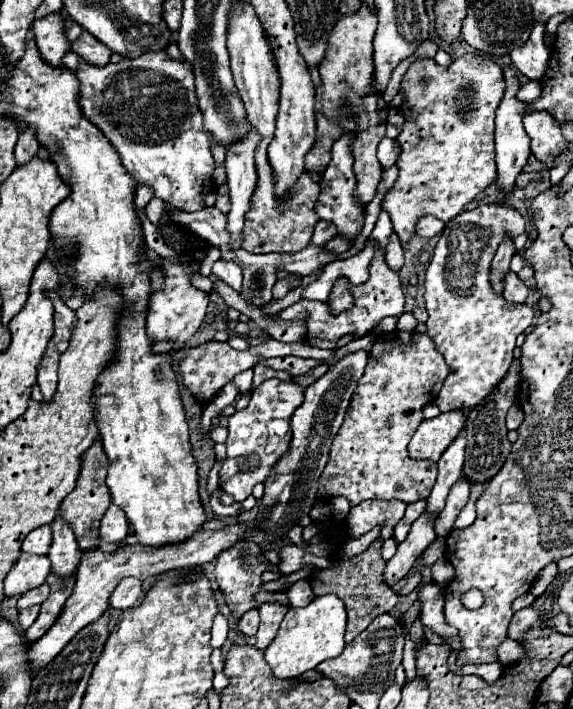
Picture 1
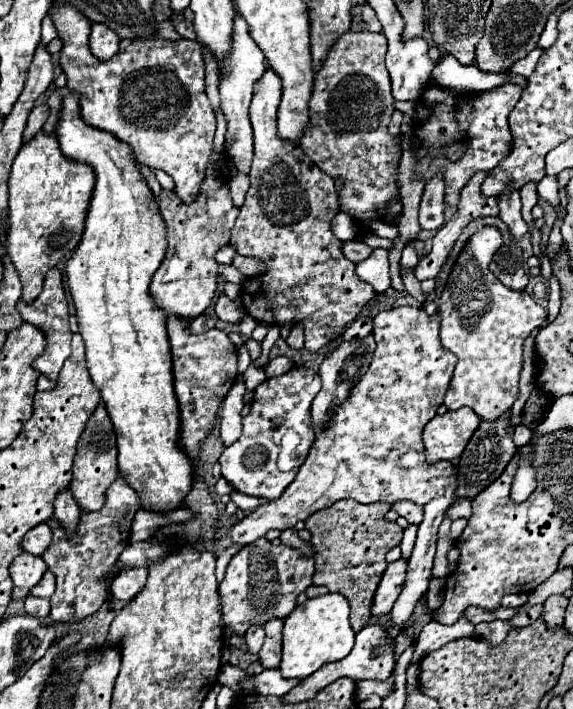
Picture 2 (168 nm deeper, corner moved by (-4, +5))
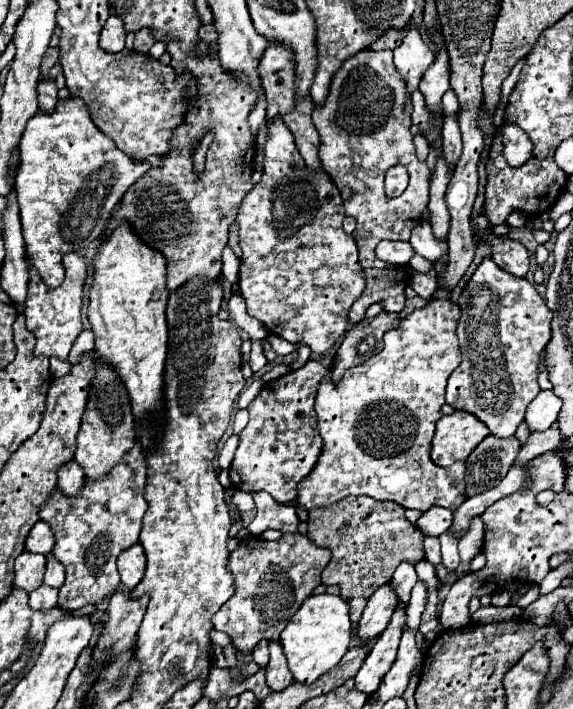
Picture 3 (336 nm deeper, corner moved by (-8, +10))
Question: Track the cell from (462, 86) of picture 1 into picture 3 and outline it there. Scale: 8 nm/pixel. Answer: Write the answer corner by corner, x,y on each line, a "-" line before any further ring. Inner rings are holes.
510,124
510,126
502,126
502,136
504,136
504,158
510,166
520,168
522,164
526,164
526,160
530,160
530,152
532,152
532,142
528,140
526,132
522,132
522,128

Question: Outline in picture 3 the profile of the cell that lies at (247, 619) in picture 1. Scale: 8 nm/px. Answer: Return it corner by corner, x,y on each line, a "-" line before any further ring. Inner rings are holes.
262,640
262,644
258,644
258,646
254,648
252,658
254,658
254,662
256,662
260,668
266,668
266,664
268,664
268,642
266,642
266,640

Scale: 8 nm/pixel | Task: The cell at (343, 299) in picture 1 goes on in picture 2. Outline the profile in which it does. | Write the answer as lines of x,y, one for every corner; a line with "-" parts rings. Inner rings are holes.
268,67
264,75
254,83
254,97
250,105
250,121
254,129
254,161
250,169
250,189
246,193
246,203
240,207
240,215
234,223
230,243
236,245
240,255
258,257
268,267
264,275
260,275
258,279
248,279
242,285
240,297
248,315
268,325
302,323
306,335
304,347
308,351
318,351
330,339
336,339
344,333
346,325
352,323
362,311
362,307
376,297
376,291
372,289
372,285
358,279
354,263
348,261
340,251
342,241
336,239
330,231
330,221
340,211
334,179
322,173
322,169
318,169
318,165
314,165
298,145
282,141
276,133
276,111
280,95
282,79

